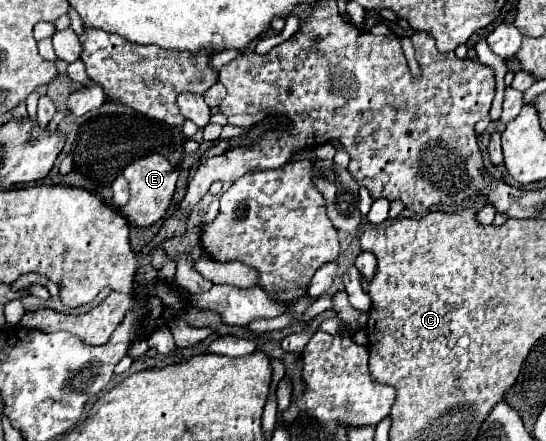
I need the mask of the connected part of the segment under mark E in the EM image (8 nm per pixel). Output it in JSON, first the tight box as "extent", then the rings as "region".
{"extent":[119,155,179,227],"region":[[[149,155],[149,157],[141,157],[141,159],[133,161],[131,165],[127,165],[123,175],[129,181],[129,191],[131,191],[127,205],[119,209],[123,213],[123,217],[127,217],[137,227],[151,227],[159,219],[163,219],[171,205],[173,193],[175,193],[179,169],[175,165],[171,165],[163,155]]]}

